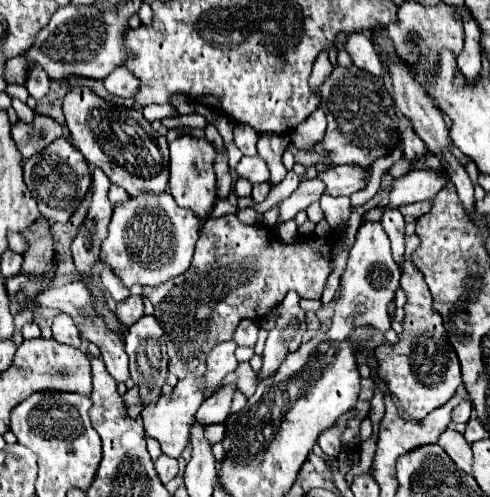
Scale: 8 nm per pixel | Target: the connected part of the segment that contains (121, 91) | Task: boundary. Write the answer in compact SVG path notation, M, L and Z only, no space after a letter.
M120 65L104 79L104 87L118 97L134 97L134 93L138 93L138 79L124 65Z

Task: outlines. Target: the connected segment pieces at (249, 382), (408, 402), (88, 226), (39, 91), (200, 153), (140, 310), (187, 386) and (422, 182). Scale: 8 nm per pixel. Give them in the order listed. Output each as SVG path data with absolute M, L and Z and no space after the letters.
M240 362L235 371L223 379L220 387L214 393L218 393L222 387L232 383L236 383L247 398L255 393L257 377L249 362Z
M416 235L406 237L406 263L402 271L400 285L408 297L406 301L406 317L404 317L404 333L400 337L400 343L396 345L382 345L376 349L374 357L378 361L378 377L386 383L386 387L396 395L404 407L404 411L412 419L424 419L430 411L442 407L448 403L456 389L462 383L460 377L460 363L458 357L448 343L442 317L432 309L432 297L428 291L428 285L424 283L418 269L412 265L410 257L412 251L420 245Z
M96 167L92 177L94 177L94 189L92 189L92 205L88 211L88 219L84 221L72 243L74 265L84 281L90 281L92 265L98 261L100 243L106 239L106 229L114 209L112 203L108 201L110 179L106 177L106 173Z
M34 65L34 69L30 69L30 77L26 77L26 89L28 93L40 101L48 91L50 91L50 77L46 77L44 69L38 69L38 65Z
M182 135L176 141L170 143L170 181L168 189L176 203L184 209L190 209L196 213L200 223L204 225L206 219L210 219L212 207L216 205L216 173L214 173L214 161L216 151L206 141L206 138L196 138L192 135Z
M130 295L126 301L120 301L116 305L116 317L126 327L134 325L142 315L144 315L144 305L142 305L142 299L138 295Z
M190 373L186 379L176 383L176 387L170 395L158 397L158 401L154 401L154 403L150 403L142 409L146 435L160 443L160 449L162 449L164 455L178 459L182 455L182 451L188 447L190 423L192 423L192 417L194 417L194 413L198 411L198 405L200 405L202 385L204 385L204 377L196 377L194 373Z
M412 169L404 177L394 179L390 189L390 203L386 207L376 207L364 215L364 221L380 221L382 209L398 209L416 201L432 199L450 181L448 173L442 169Z

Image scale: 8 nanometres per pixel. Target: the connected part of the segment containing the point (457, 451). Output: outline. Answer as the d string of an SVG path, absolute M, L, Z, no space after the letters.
M446 429L442 433L442 437L438 439L438 445L454 459L454 463L466 471L466 473L472 473L472 449L470 445L466 443L464 435L454 431L454 429Z

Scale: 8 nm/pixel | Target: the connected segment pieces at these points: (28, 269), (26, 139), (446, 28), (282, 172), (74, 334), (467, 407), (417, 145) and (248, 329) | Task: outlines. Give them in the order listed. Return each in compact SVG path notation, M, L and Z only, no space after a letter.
M40 217L30 225L30 229L22 231L24 241L28 243L28 249L24 251L24 263L22 273L42 277L52 269L52 255L54 255L54 239L50 221L46 217Z
M34 113L32 125L18 121L12 127L12 139L24 159L30 159L34 153L40 153L46 145L50 145L54 139L62 135L62 125L56 123L52 117L40 113Z
M406 1L398 9L398 23L392 23L386 27L388 37L392 39L396 53L412 67L414 73L420 73L422 77L430 79L430 69L436 65L438 51L442 47L450 49L454 55L458 55L464 47L464 29L462 19L454 17L454 9L440 1L434 7L426 7L416 1Z
M264 133L258 139L258 155L266 159L268 169L270 169L270 181L280 183L286 177L286 169L282 165L282 155L286 147L290 145L290 137L282 135L278 137L276 133Z
M58 315L54 319L54 325L52 325L52 333L54 333L54 339L62 345L70 345L70 347L80 347L82 339L80 339L80 331L78 327L74 325L72 317L68 315Z
M464 399L462 403L458 403L454 409L452 409L452 423L456 425L466 425L466 421L470 419L470 413L472 413L472 403L468 399Z
M412 128L402 132L402 140L404 144L404 155L407 158L413 159L415 156L422 156L428 153L424 142L416 135Z
M242 321L234 333L234 343L240 347L254 347L256 345L256 337L258 337L258 323L256 321Z

